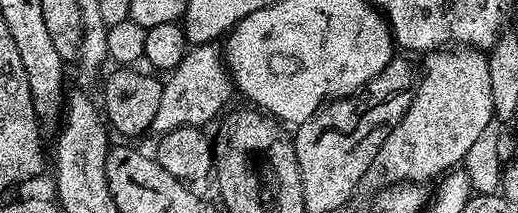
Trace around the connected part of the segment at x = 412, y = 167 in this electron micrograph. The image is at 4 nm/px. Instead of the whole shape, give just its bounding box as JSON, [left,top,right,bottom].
[360,47,494,195]

